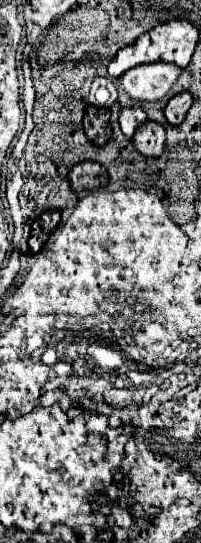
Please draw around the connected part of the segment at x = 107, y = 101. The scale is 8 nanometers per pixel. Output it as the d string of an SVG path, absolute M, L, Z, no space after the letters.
M95 77L87 99L95 107L111 107L117 101L117 87L109 77Z

